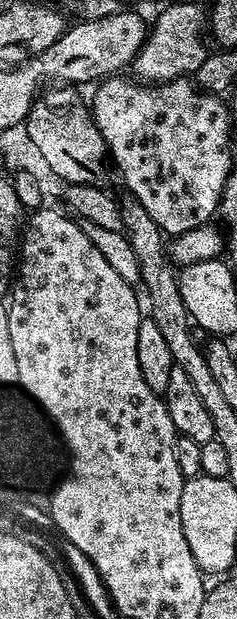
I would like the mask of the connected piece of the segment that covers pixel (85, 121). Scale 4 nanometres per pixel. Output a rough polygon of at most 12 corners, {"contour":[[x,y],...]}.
{"contour":[[74,86],[35,98],[24,125],[66,184],[103,187],[108,153]]}

